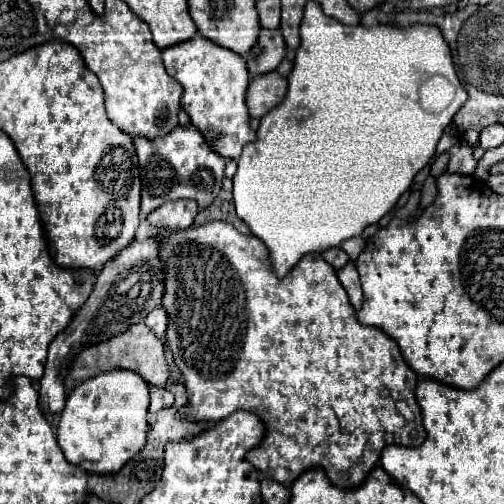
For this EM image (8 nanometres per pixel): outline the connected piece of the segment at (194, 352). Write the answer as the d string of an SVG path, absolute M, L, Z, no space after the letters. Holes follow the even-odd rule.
M212 221L202 227L190 227L184 231L172 231L172 229L162 229L162 257L166 261L166 293L162 299L164 309L168 311L168 331L166 331L166 345L174 353L174 361L180 367L184 379L186 379L186 389L188 389L188 405L182 407L182 413L190 417L192 421L220 421L228 417L230 413L238 411L252 411L258 417L262 417L266 425L266 437L260 447L250 449L248 461L264 475L264 477L274 477L274 481L282 481L282 485L292 485L298 475L302 475L306 469L316 469L322 467L326 477L330 479L332 485L338 489L354 489L362 485L362 481L368 477L368 473L378 467L382 449L388 445L404 445L404 447L418 447L424 443L426 433L420 417L420 407L414 399L414 389L418 385L418 375L404 363L402 353L396 345L396 341L386 335L378 327L366 327L360 325L356 319L356 311L350 305L348 293L338 281L336 269L326 265L322 255L318 253L308 253L298 261L298 265L288 273L284 279L276 277L268 249L266 245L254 237L254 235L242 235L236 231L230 223L224 221ZM406 401L408 407L414 411L414 421L406 421L398 409L396 403Z

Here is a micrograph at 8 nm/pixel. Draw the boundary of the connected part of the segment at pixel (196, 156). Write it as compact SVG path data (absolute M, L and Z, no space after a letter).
M194 125L186 129L176 127L172 133L158 137L154 141L134 137L134 145L140 159L140 179L142 179L140 213L142 215L148 215L160 205L176 199L194 199L198 203L198 209L204 211L206 207L212 205L212 201L220 193L226 159L214 153L206 145L202 133Z

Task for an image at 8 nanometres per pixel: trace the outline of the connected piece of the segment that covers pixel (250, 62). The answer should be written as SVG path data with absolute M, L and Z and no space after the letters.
M262 29L258 43L244 57L250 77L274 71L284 59L284 55L286 55L286 45L282 33L278 29L276 31Z

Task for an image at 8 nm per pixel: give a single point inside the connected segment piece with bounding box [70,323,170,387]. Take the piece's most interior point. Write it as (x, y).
(139, 350)

